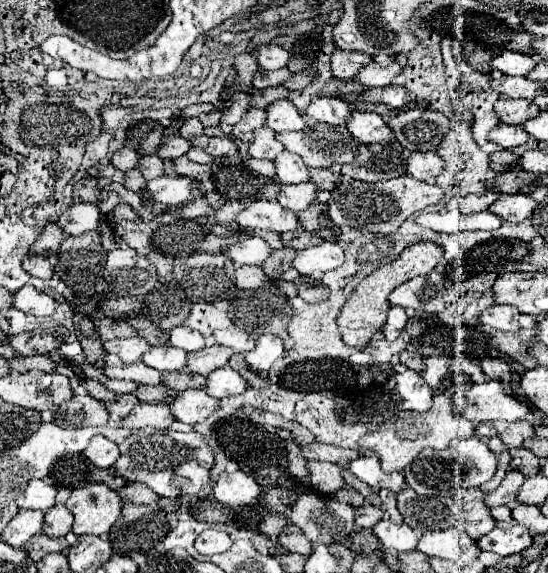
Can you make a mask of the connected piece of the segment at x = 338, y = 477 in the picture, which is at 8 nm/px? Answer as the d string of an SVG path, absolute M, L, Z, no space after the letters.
M311 460L309 472L311 472L311 484L323 496L333 496L337 490L345 488L345 480L343 480L343 474L341 474L343 466L339 466L339 464Z

